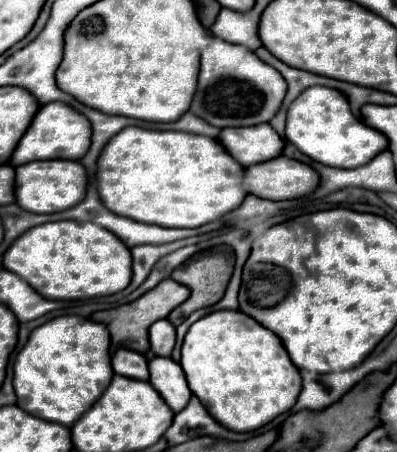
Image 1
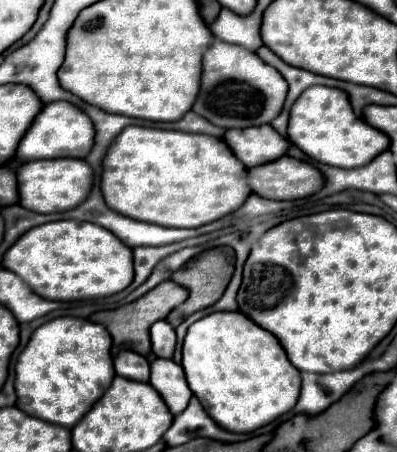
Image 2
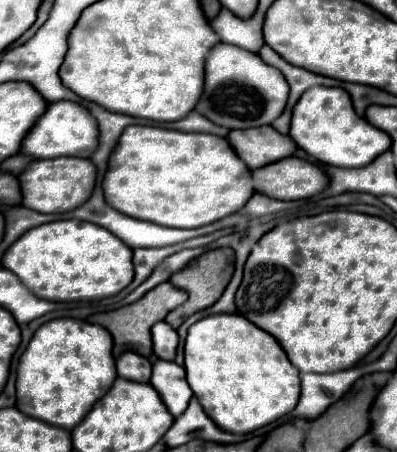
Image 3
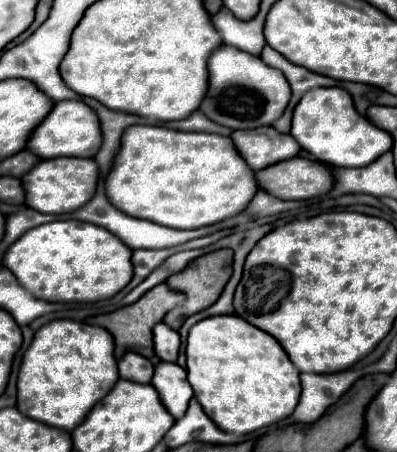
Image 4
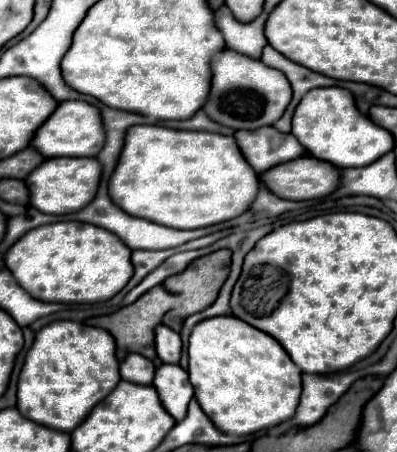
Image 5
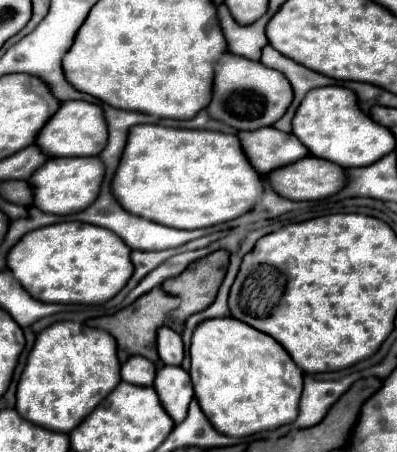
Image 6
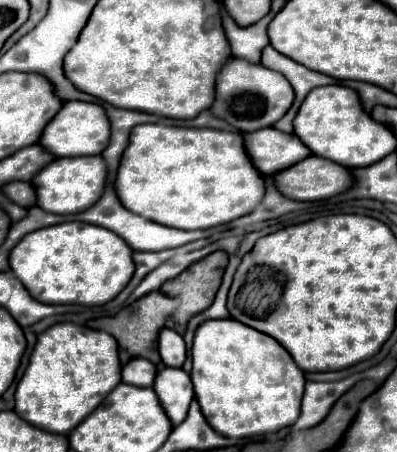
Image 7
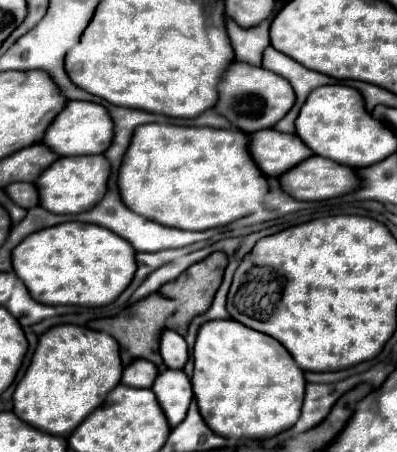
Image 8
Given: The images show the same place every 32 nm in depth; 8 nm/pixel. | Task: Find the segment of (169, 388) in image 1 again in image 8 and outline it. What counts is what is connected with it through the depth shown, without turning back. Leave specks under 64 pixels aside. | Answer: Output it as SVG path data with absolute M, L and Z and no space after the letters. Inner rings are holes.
M162 370L152 386L160 408L164 410L170 428L176 428L190 406L192 384L182 370Z

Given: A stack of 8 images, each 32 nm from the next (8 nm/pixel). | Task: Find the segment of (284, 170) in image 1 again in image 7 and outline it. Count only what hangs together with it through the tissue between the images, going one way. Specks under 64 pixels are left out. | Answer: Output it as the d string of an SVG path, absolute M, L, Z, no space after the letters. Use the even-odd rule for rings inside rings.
M308 156L308 160L302 160L296 168L288 168L288 172L274 176L274 180L278 190L292 200L330 198L346 192L354 184L348 168L320 156Z

